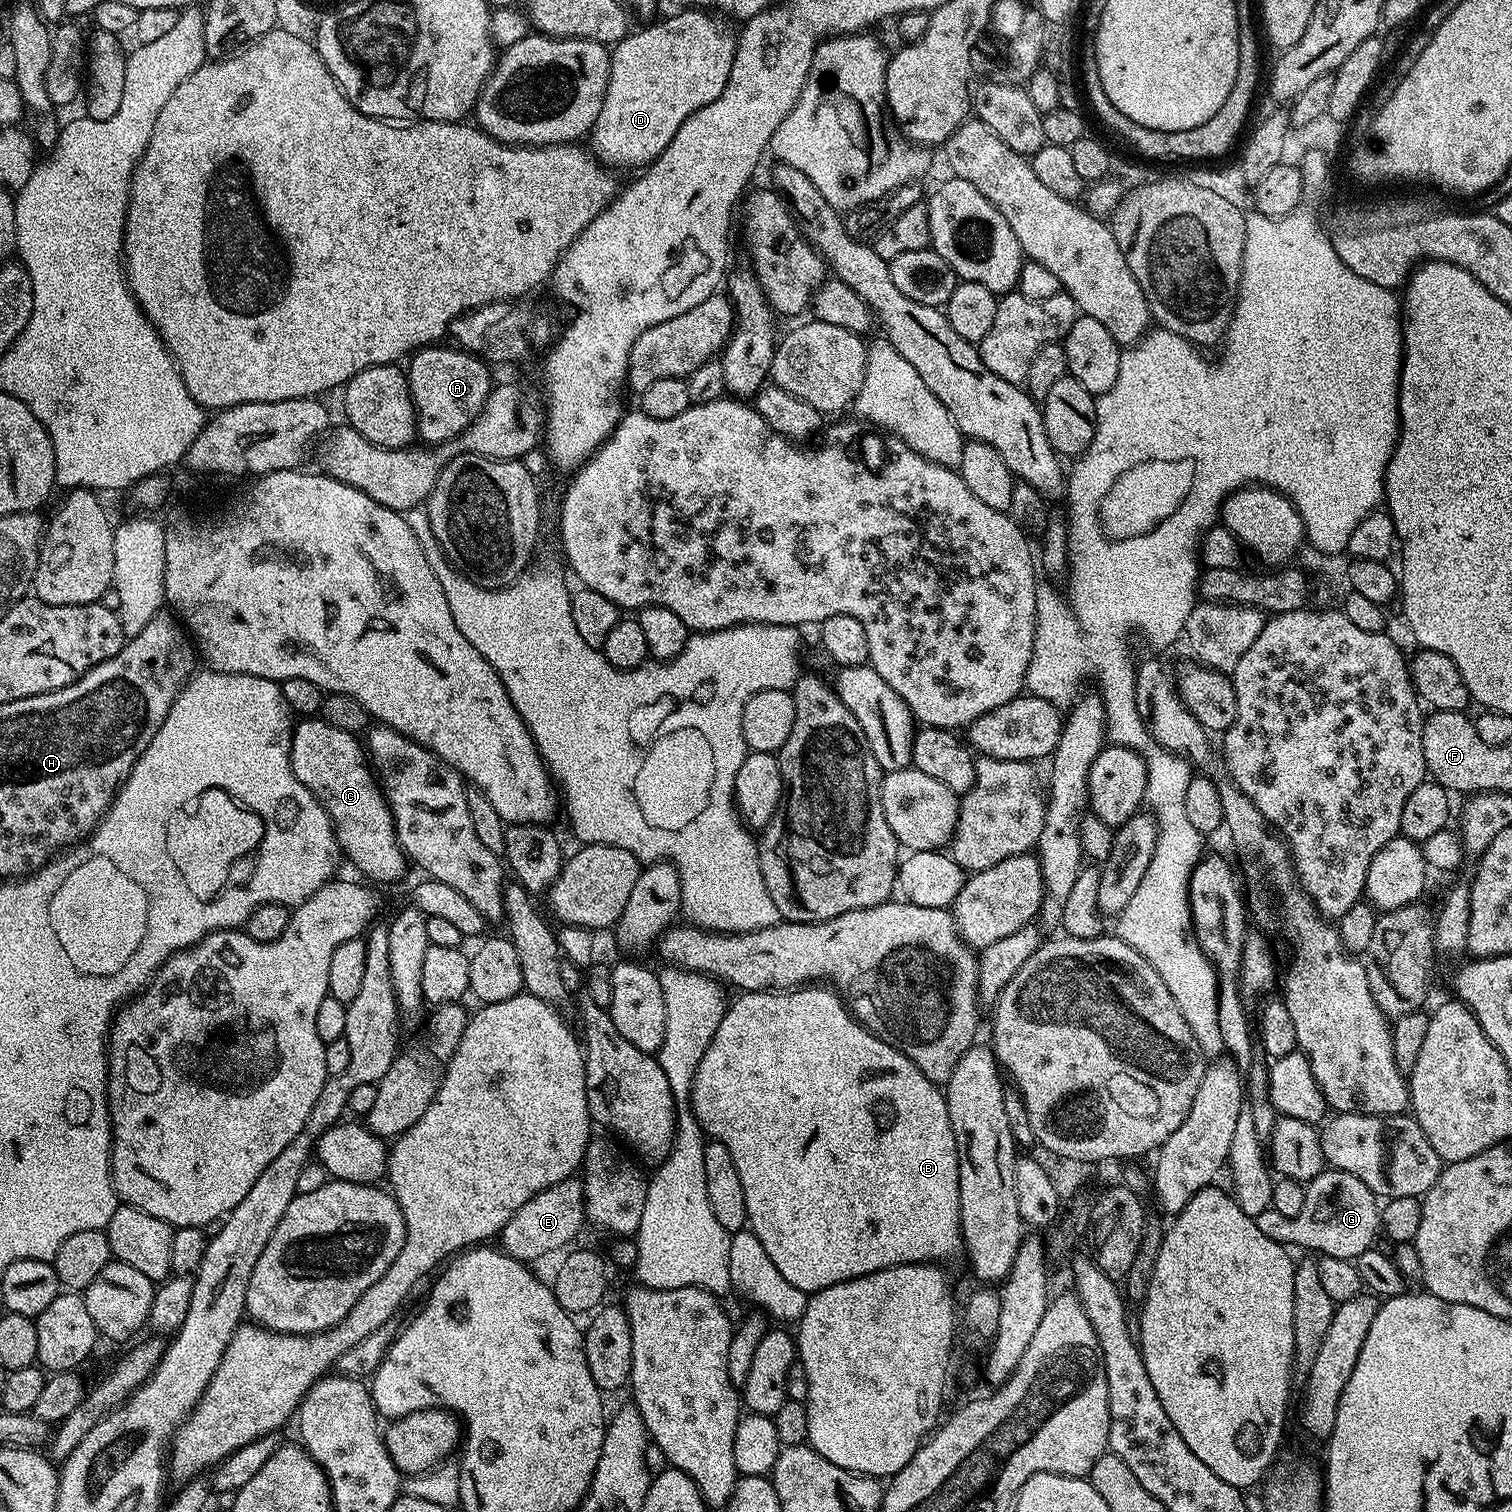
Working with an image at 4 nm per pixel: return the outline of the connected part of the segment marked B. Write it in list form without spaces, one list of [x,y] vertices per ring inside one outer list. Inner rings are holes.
[[[801,986],[795,990],[785,990],[783,992],[746,992],[737,995],[737,1000],[727,1005],[724,1010],[724,1017],[710,1042],[710,1046],[702,1054],[702,1062],[698,1062],[698,1070],[692,1079],[692,1099],[690,1101],[692,1112],[696,1115],[696,1120],[702,1126],[705,1137],[711,1138],[715,1143],[726,1146],[730,1150],[730,1158],[734,1158],[734,1166],[738,1166],[738,1179],[742,1182],[742,1194],[746,1194],[746,1214],[748,1215],[747,1227],[751,1229],[762,1242],[762,1247],[774,1266],[778,1268],[782,1277],[786,1278],[790,1285],[796,1286],[798,1290],[807,1294],[821,1292],[838,1282],[853,1280],[859,1276],[865,1276],[871,1272],[877,1272],[883,1268],[893,1268],[899,1264],[931,1264],[933,1262],[944,1262],[947,1256],[952,1256],[962,1248],[960,1239],[960,1159],[956,1149],[956,1139],[954,1130],[950,1126],[950,1114],[948,1113],[948,1101],[945,1093],[906,1054],[902,1054],[893,1046],[887,1044],[882,1037],[876,1036],[869,1028],[865,1028],[855,1016],[849,1012],[840,995],[828,986]]]

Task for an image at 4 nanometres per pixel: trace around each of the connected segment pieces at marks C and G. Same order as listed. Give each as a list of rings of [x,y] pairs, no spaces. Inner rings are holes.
[[[300,718],[292,730],[288,757],[298,782],[314,794],[332,819],[336,842],[346,860],[362,875],[380,884],[388,884],[403,874],[406,857],[392,824],[392,811],[370,769],[369,757],[361,741],[359,744],[356,739],[353,733],[330,726],[322,719]]]
[[[1326,1168],[1314,1179],[1307,1181],[1304,1206],[1302,1206],[1302,1211],[1299,1212],[1298,1216],[1288,1218],[1272,1208],[1258,1214],[1254,1219],[1258,1230],[1262,1230],[1262,1234],[1266,1234],[1266,1238],[1270,1238],[1271,1241],[1292,1248],[1298,1246],[1314,1250],[1316,1254],[1323,1256],[1355,1260],[1358,1254],[1362,1254],[1366,1249],[1373,1247],[1374,1238],[1379,1235],[1379,1209],[1376,1194],[1369,1190],[1369,1187],[1361,1179],[1352,1174],[1346,1174],[1344,1171]]]

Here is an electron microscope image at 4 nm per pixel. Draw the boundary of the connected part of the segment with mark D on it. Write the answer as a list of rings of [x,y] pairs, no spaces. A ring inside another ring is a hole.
[[[708,10],[691,11],[668,16],[665,20],[657,19],[652,22],[657,24],[640,28],[637,32],[636,29],[629,31],[611,49],[612,65],[608,75],[606,98],[590,133],[592,155],[609,169],[640,170],[657,160],[662,150],[670,146],[674,134],[678,134],[678,126],[682,126],[682,122],[686,122],[690,114],[702,110],[702,106],[710,106],[710,102],[714,102],[714,98],[718,98],[718,94],[726,90],[730,66],[734,66],[737,37],[719,20],[719,15]]]

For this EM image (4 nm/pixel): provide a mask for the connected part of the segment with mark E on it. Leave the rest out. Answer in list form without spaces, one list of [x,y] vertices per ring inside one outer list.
[[[569,1178],[534,1194],[522,1210],[506,1222],[500,1232],[498,1244],[507,1256],[516,1260],[533,1262],[556,1252],[559,1248],[567,1249],[572,1239],[580,1232],[580,1227],[585,1227],[586,1213],[584,1211],[584,1186],[579,1179]]]

